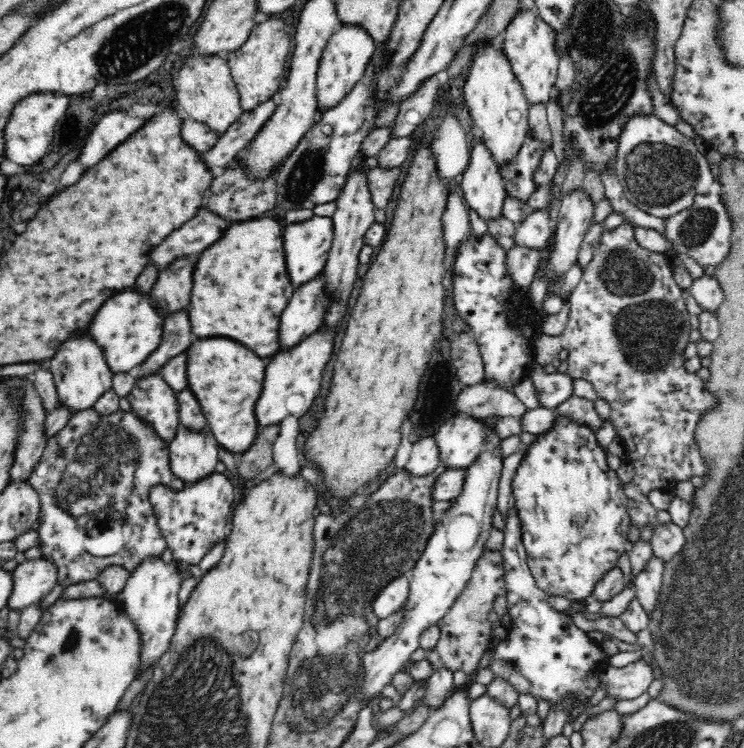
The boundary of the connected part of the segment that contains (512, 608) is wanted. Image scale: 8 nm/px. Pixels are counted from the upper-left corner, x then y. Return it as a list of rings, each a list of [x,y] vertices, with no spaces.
[[[512,507],[508,519],[505,522],[504,541],[501,554],[503,557],[503,568],[505,578],[505,598],[507,599],[508,614],[512,621],[512,629],[507,631],[506,639],[502,639],[492,650],[489,664],[486,668],[492,673],[492,678],[506,681],[514,687],[520,695],[530,695],[536,701],[546,701],[552,708],[567,706],[570,714],[579,704],[589,704],[590,698],[600,686],[599,674],[607,667],[608,656],[602,649],[601,644],[593,642],[586,632],[577,628],[571,616],[558,612],[550,607],[549,596],[538,587],[535,578],[531,574],[527,553],[522,544],[522,531],[520,521],[516,515],[516,509]]]

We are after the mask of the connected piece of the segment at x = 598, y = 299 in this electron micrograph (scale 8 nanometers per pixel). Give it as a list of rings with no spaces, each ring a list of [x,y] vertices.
[[[624,223],[603,231],[600,244],[595,249],[594,258],[568,298],[571,306],[564,331],[551,338],[541,336],[535,340],[535,361],[542,366],[551,364],[558,352],[566,349],[567,374],[573,379],[588,380],[597,395],[610,403],[609,419],[627,446],[626,457],[632,460],[630,470],[633,478],[623,483],[623,491],[628,497],[626,510],[630,524],[639,530],[646,526],[654,530],[658,526],[657,510],[651,505],[649,494],[653,490],[672,493],[678,482],[690,481],[693,476],[706,478],[709,474],[709,466],[695,439],[695,430],[702,417],[718,406],[719,400],[707,389],[706,367],[696,374],[685,369],[686,361],[682,354],[690,340],[690,314],[682,297],[683,291],[676,285],[670,271],[666,254],[642,248],[634,239],[634,227]]]

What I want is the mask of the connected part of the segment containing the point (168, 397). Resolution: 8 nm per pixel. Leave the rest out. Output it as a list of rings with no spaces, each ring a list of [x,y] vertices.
[[[154,373],[142,379],[136,380],[135,391],[125,398],[130,402],[131,411],[150,429],[154,429],[156,437],[170,444],[179,429],[179,404],[177,392],[172,390],[168,383],[162,379],[161,373]]]

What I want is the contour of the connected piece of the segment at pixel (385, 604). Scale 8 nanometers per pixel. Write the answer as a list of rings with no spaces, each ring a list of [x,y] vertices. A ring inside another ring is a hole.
[[[405,576],[390,582],[374,600],[374,613],[379,620],[390,618],[391,614],[404,612],[408,608],[409,580]]]

